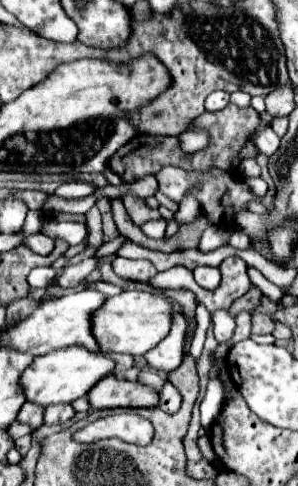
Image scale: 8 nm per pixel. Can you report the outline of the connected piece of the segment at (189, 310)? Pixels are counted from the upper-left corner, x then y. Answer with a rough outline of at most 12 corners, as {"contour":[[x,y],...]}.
{"contour":[[168,289],[166,295],[182,303],[190,319],[186,343],[196,329],[196,295],[190,289]]}

